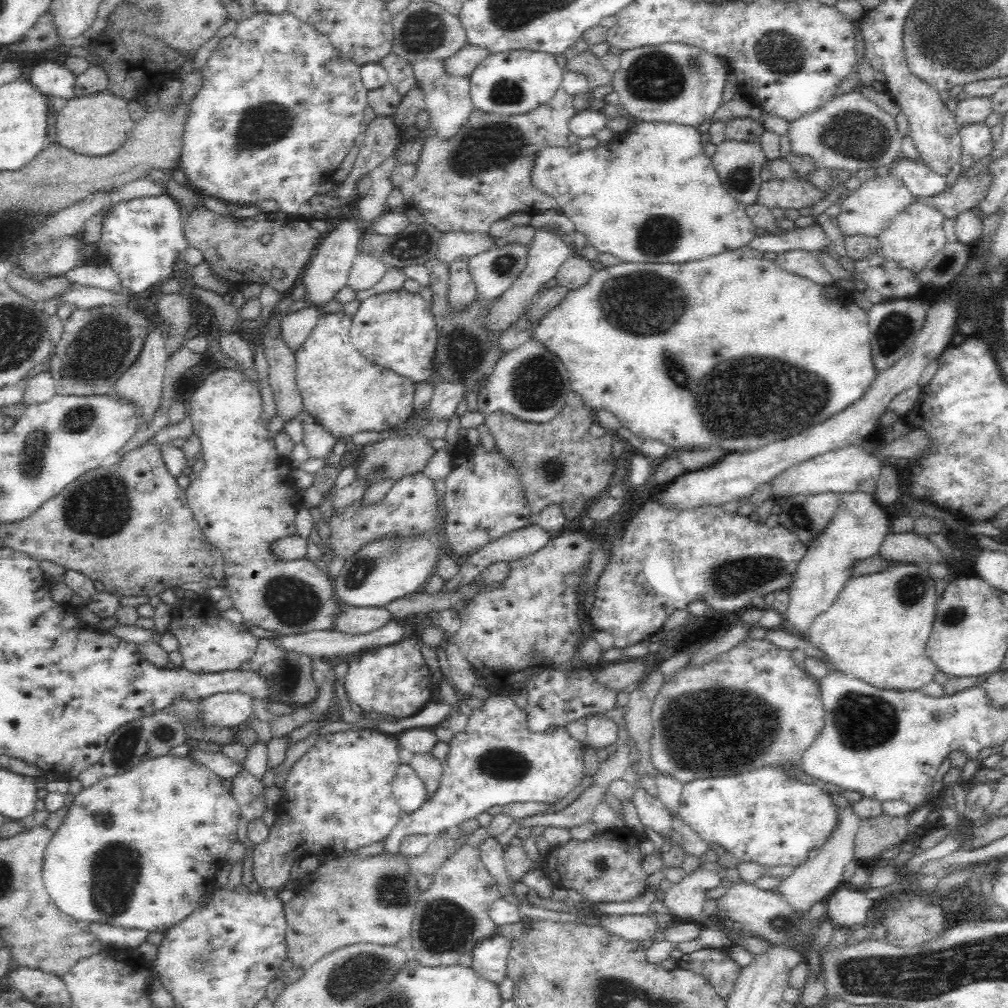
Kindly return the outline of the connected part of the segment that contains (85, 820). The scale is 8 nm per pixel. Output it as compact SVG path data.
M158 756L137 764L124 774L108 776L99 780L96 784L83 788L75 795L74 801L69 807L64 822L54 833L50 844L44 854L42 876L46 889L54 903L62 912L84 921L100 921L120 925L128 928L141 928L148 932L164 932L177 922L184 920L192 911L198 908L202 896L215 884L214 874L227 861L225 854L230 845L238 841L236 830L238 819L241 818L241 810L238 801L232 796L231 790L222 784L222 777L214 769L191 758L191 756Z

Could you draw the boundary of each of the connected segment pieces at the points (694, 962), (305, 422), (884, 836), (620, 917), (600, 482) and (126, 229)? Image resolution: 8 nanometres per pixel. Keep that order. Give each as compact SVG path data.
M698 948L677 960L677 968L703 976L720 996L732 992L742 966L726 954L726 948Z
M303 411L301 419L301 443L308 449L310 458L319 458L327 465L328 460L334 456L334 446L339 438L328 427L318 423L314 414Z
M885 815L860 821L854 837L853 856L858 860L879 859L886 848L901 844L908 835L908 818Z
M596 914L598 924L610 934L629 942L652 938L658 928L655 920L645 914Z
M572 390L568 393L566 406L548 422L535 423L534 421L520 419L514 413L502 411L502 409L485 416L485 424L490 436L494 439L498 452L511 463L511 466L517 470L520 476L523 494L530 512L536 514L554 504L562 509L567 519L574 519L576 516L583 515L584 504L588 500L594 498L609 486L614 471L608 457L612 455L611 448L615 435L607 431L600 438L592 436L588 430L596 421L595 412L586 405L584 397Z
M158 194L158 196L134 198L129 202L122 202L112 208L112 212L104 220L104 234L102 242L98 246L84 246L87 261L93 264L106 264L112 267L120 280L120 284L127 288L132 294L138 294L162 280L168 280L173 275L175 263L181 252L189 248L184 237L182 216L180 210L182 206L174 197L168 194Z

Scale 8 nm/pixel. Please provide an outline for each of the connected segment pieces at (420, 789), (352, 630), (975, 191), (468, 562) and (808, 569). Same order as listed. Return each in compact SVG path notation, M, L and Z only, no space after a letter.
M409 764L398 766L391 780L391 791L402 814L418 811L427 800L424 783Z
M344 604L340 607L339 613L335 616L333 629L344 634L361 635L372 632L372 630L376 630L377 628L382 628L382 626L388 624L388 622L392 620L397 619L393 618L392 611L388 610L388 607L356 607Z
M974 166L961 172L950 188L931 198L915 197L914 202L923 202L941 210L946 219L955 220L958 215L981 204L994 184L990 167Z
M530 524L526 528L511 532L486 544L478 551L466 556L465 563L460 566L458 574L445 581L446 591L463 585L478 576L481 570L496 561L514 561L518 558L534 554L544 548L552 538L552 532Z
M862 491L837 493L837 507L831 519L809 540L806 554L788 586L789 605L784 616L793 625L792 630L806 637L812 617L824 612L834 602L852 577L856 563L878 552L884 535L890 532L890 522L888 513L877 504L875 495Z

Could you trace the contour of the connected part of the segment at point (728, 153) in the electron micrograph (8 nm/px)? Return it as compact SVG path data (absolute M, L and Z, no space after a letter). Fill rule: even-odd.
M761 135L745 141L724 139L716 145L715 154L712 156L714 168L726 194L731 195L744 206L755 204L759 200L760 188L763 183L760 170L768 162L760 138Z

